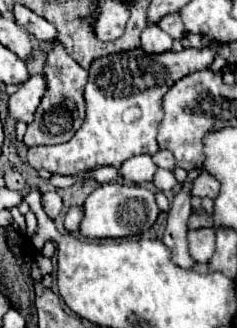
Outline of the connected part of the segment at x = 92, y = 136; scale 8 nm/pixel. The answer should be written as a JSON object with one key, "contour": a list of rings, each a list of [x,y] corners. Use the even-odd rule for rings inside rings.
{"contour":[[[138,48],[138,50],[118,52],[118,54],[98,58],[96,62],[92,62],[92,66],[88,70],[90,80],[88,80],[86,92],[84,92],[88,108],[86,108],[86,120],[84,120],[82,128],[66,144],[28,148],[28,164],[32,168],[44,168],[50,174],[72,176],[72,174],[80,174],[90,168],[100,168],[100,166],[110,166],[110,164],[122,166],[132,156],[156,154],[160,150],[158,142],[156,142],[156,134],[158,134],[158,124],[162,122],[162,116],[164,116],[162,114],[164,94],[180,78],[184,78],[192,72],[198,72],[198,70],[206,70],[214,62],[216,56],[218,56],[218,52],[212,48],[190,48],[190,50],[182,50],[182,52],[162,52],[162,54],[148,54]]]}

